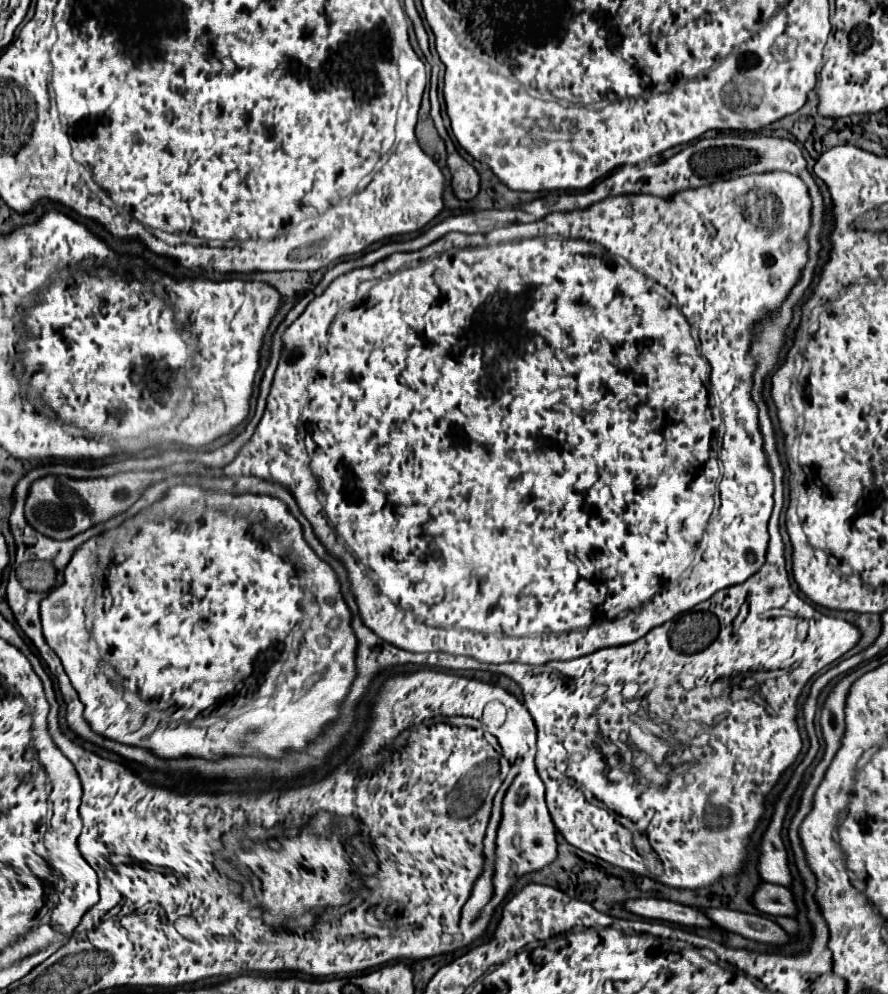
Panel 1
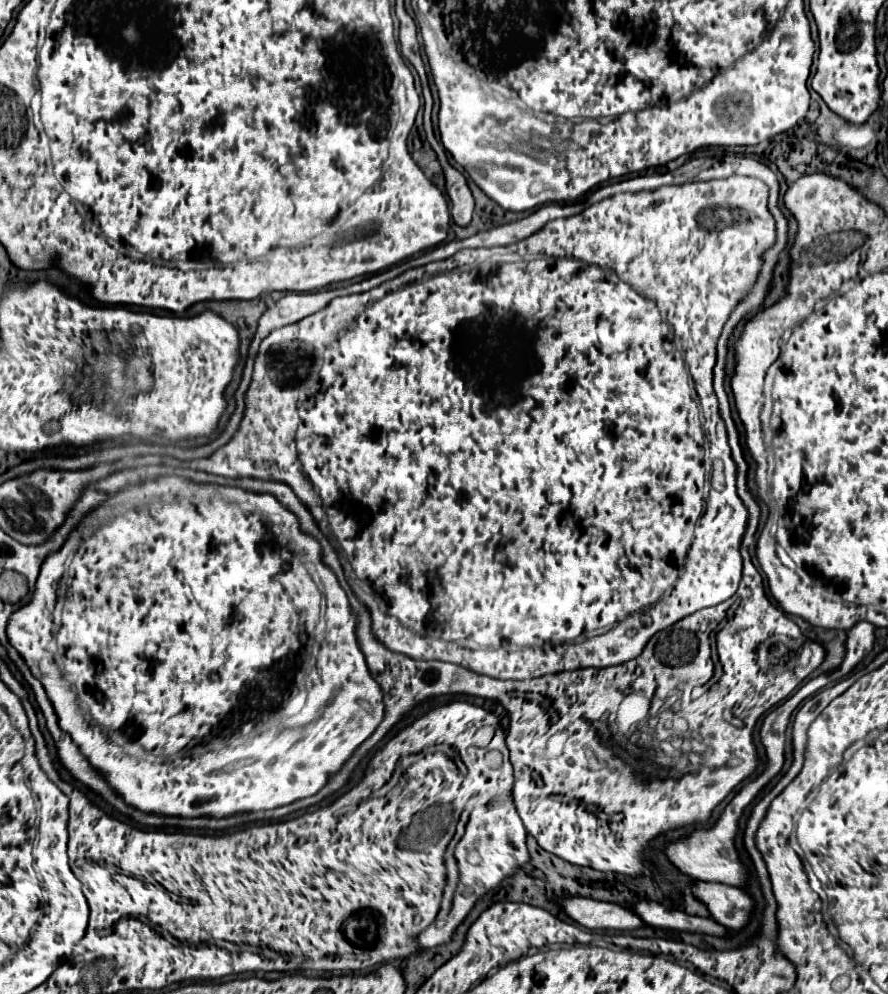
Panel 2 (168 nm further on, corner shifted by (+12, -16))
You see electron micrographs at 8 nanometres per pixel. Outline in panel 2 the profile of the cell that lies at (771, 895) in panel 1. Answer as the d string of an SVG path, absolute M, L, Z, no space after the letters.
M695 880L691 894L707 906L709 916L717 924L729 930L741 930L747 926L749 914L753 910L753 900L741 888Z

